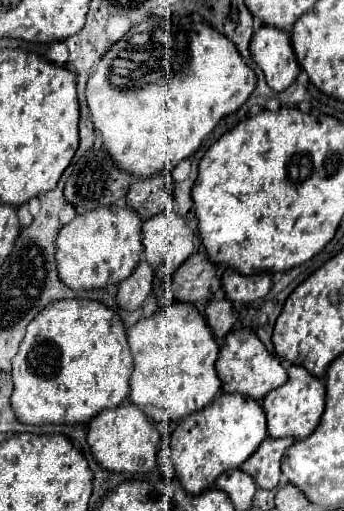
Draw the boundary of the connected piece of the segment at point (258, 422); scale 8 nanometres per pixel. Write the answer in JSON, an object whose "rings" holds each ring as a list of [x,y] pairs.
{"rings":[[[220,393],[208,407],[204,407],[204,411],[196,411],[196,415],[182,419],[174,427],[170,441],[174,478],[180,479],[188,493],[196,495],[210,487],[222,471],[242,465],[266,437],[266,413],[256,399],[248,399],[248,395]]]}

